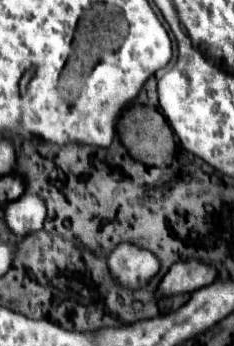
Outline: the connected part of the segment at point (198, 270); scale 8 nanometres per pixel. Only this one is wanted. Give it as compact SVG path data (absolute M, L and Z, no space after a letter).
M177 262L163 276L155 294L163 298L163 296L173 296L173 294L195 292L197 288L213 284L215 278L217 278L215 268L203 262Z

